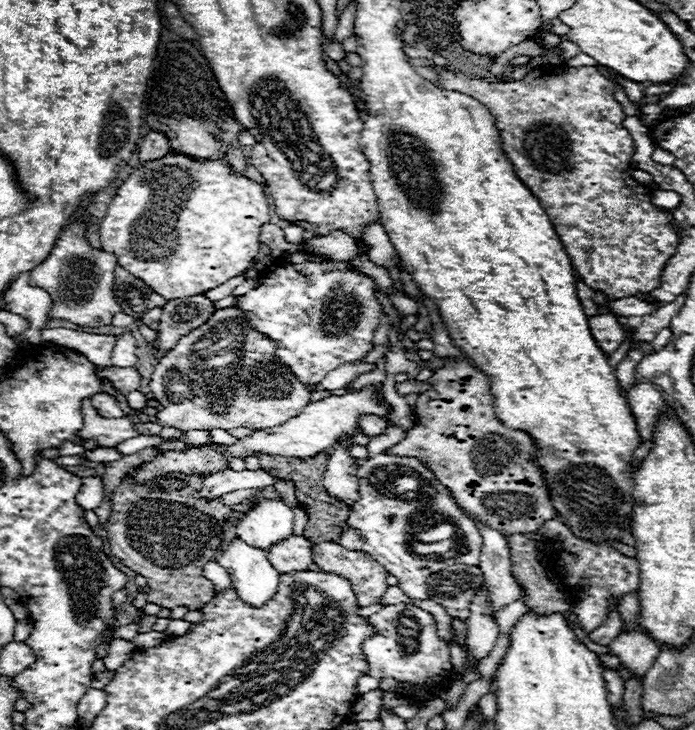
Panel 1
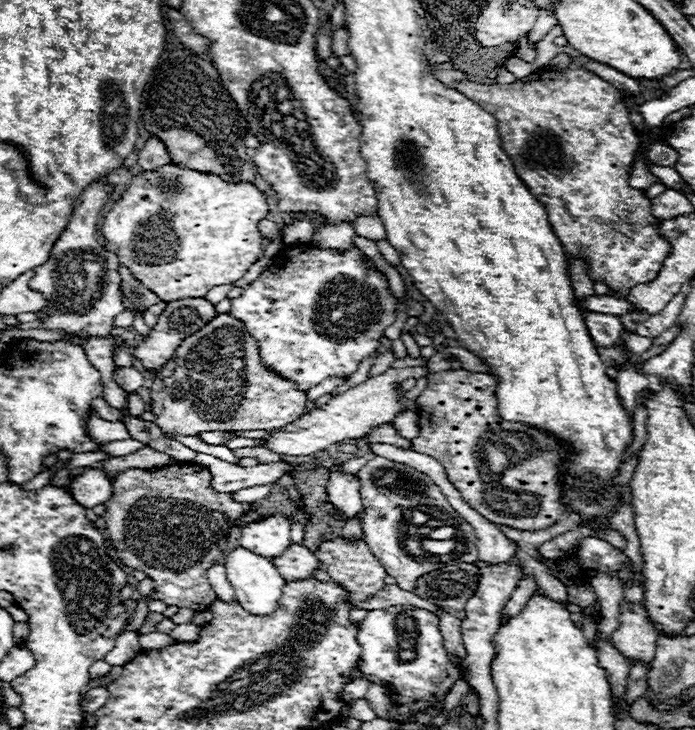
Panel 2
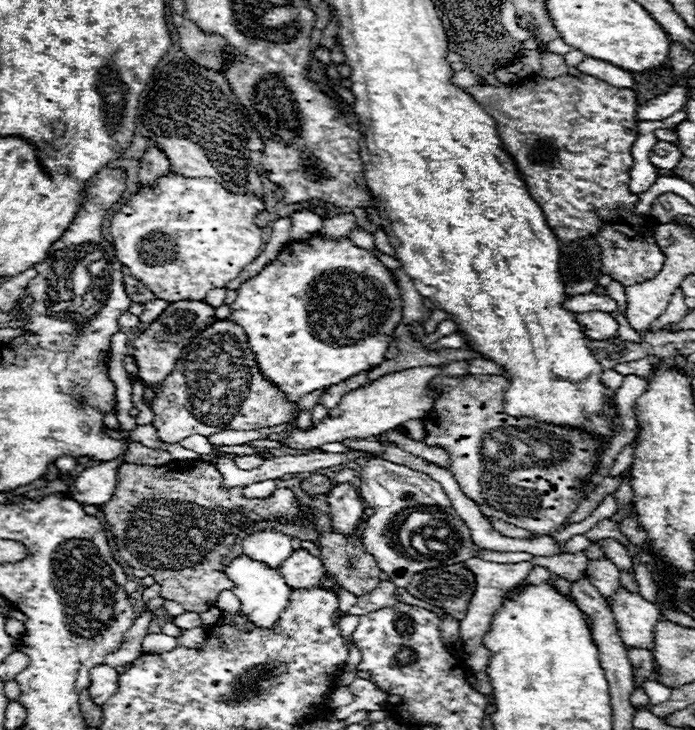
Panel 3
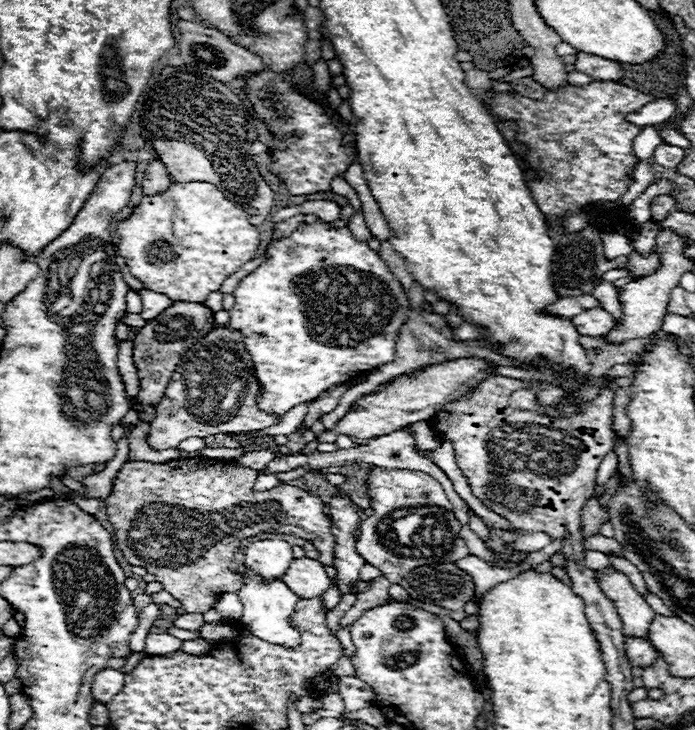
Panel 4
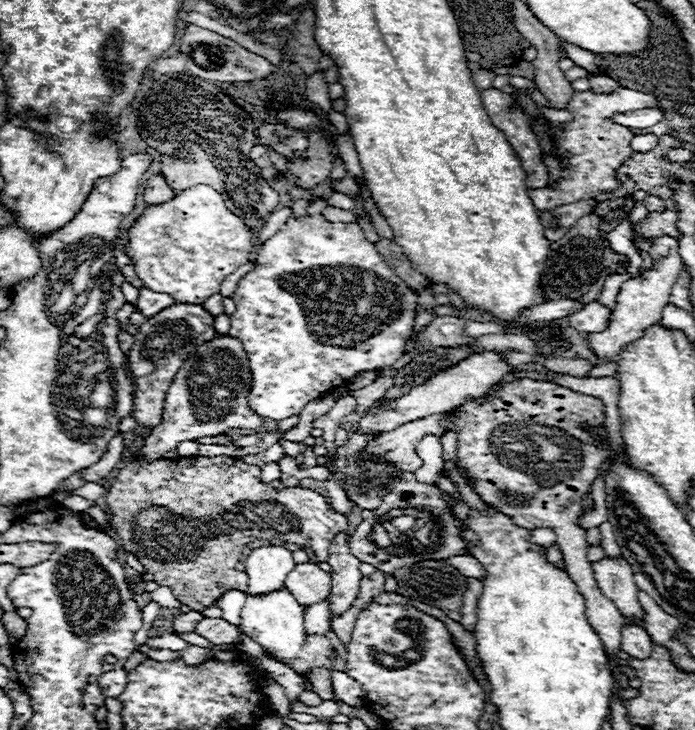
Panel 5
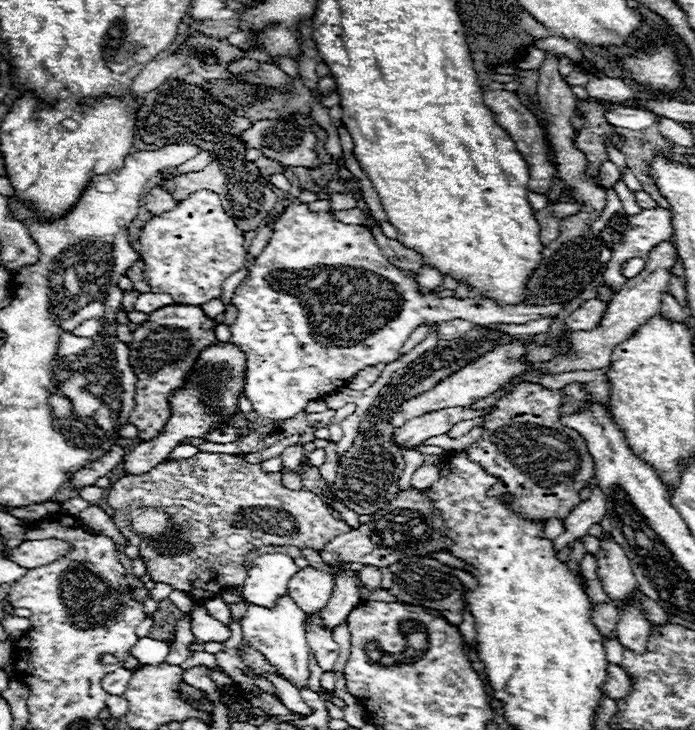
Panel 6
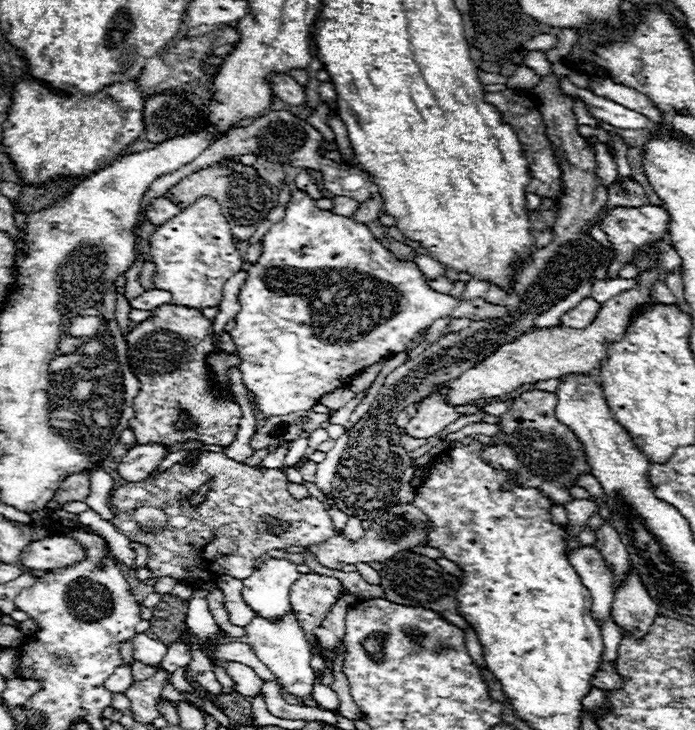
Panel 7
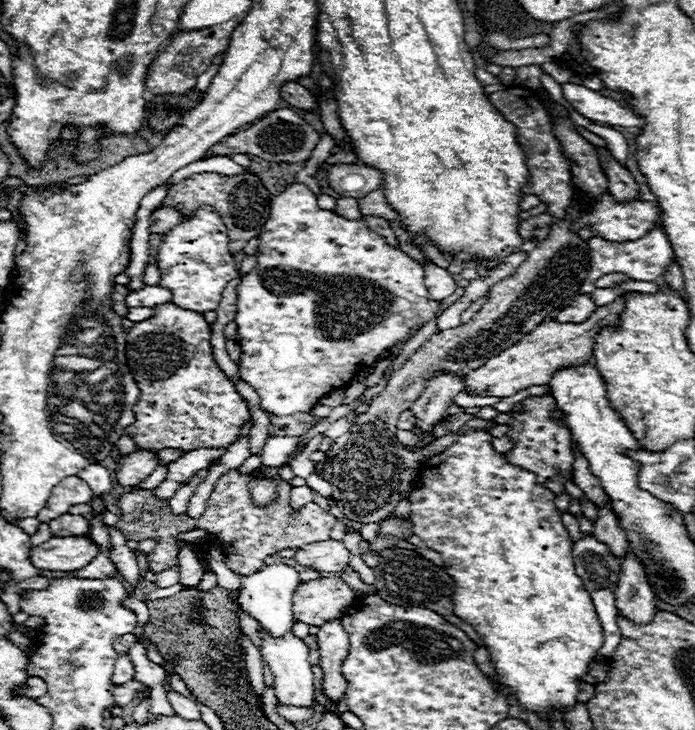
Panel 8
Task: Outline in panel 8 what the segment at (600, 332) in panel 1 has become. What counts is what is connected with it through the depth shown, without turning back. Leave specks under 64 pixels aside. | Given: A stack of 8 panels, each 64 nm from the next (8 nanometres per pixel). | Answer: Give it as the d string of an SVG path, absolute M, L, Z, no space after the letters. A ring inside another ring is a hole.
M572 294L568 300L566 300L566 308L562 308L558 314L556 314L556 320L558 322L582 322L586 320L592 312L596 310L596 304L594 300L590 298L590 294Z

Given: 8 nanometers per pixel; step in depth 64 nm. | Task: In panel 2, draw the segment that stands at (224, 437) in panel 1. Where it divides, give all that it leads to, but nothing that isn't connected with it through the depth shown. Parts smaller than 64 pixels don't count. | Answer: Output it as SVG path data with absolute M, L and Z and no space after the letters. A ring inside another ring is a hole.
M233 437L226 441L225 446L230 448L231 450L234 450L236 448L242 447L265 447L266 443L260 439Z

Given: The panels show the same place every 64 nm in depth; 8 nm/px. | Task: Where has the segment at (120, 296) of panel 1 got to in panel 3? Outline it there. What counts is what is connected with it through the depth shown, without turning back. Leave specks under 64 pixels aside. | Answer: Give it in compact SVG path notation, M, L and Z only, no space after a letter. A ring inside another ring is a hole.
M126 266L122 268L122 274L126 274L126 276L124 276L124 286L126 286L126 292L128 292L130 300L134 300L134 302L142 302L142 304L146 304L148 300L152 300L154 294L152 294L140 280L134 280L132 276L128 276L130 270L128 270Z

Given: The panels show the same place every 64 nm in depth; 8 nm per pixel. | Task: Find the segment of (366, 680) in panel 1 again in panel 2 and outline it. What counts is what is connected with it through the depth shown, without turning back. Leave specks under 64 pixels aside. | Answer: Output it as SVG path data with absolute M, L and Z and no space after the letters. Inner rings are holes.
M358 678L358 680L354 680L352 684L348 684L346 688L342 688L342 692L340 692L342 702L352 704L352 702L364 698L364 694L366 694L366 690L368 690L368 684L370 684L370 682L368 682L366 678Z

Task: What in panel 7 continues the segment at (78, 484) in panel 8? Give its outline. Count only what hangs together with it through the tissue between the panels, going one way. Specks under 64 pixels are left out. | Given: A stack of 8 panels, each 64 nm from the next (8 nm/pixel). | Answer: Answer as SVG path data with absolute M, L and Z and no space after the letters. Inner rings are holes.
M70 474L64 478L54 494L54 498L46 504L48 510L62 510L68 502L84 502L90 496L90 482L86 474Z

